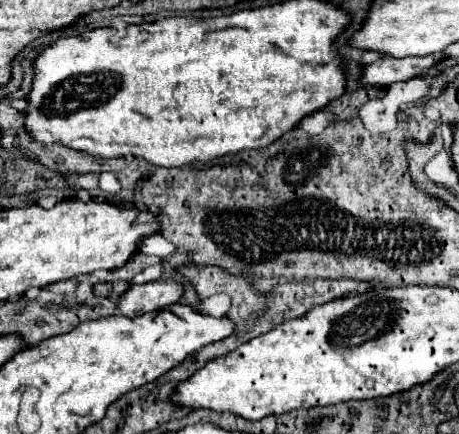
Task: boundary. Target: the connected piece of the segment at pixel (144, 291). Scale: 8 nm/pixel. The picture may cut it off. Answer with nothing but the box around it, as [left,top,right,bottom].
[119,279,183,317]

